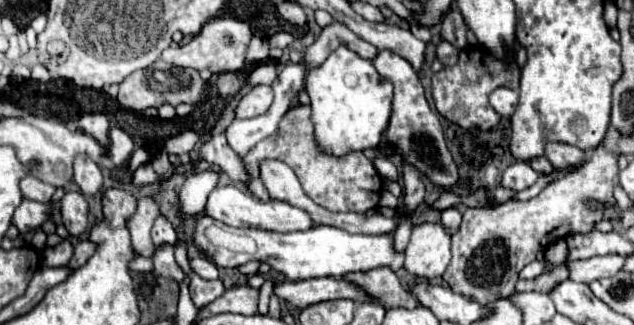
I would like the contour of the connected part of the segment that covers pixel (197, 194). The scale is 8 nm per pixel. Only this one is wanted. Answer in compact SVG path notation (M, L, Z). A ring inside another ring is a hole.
M201 172L201 174L191 174L181 192L179 192L179 200L181 200L181 218L185 216L193 216L197 212L201 212L205 208L205 202L211 194L211 190L217 186L217 172Z

